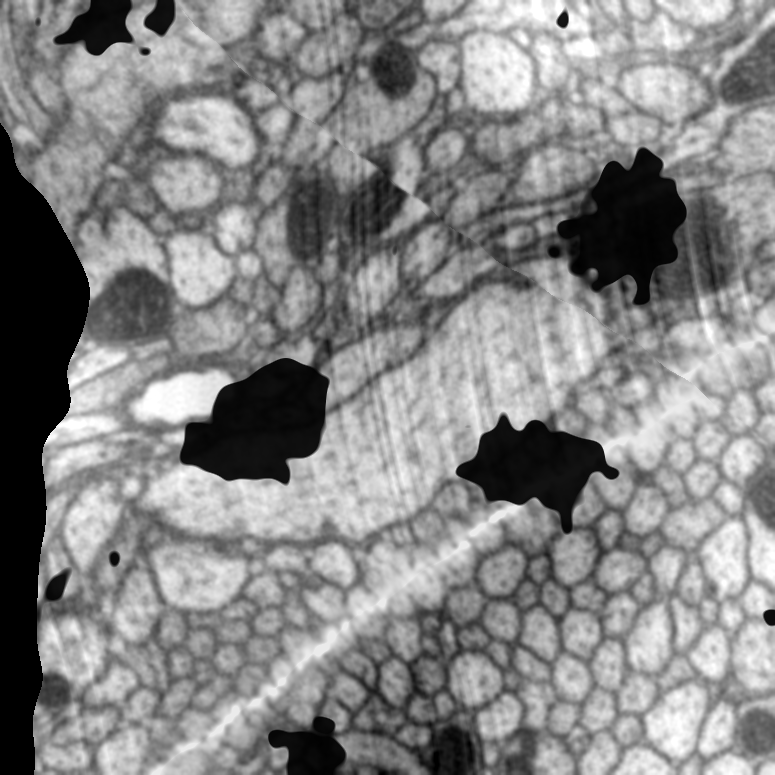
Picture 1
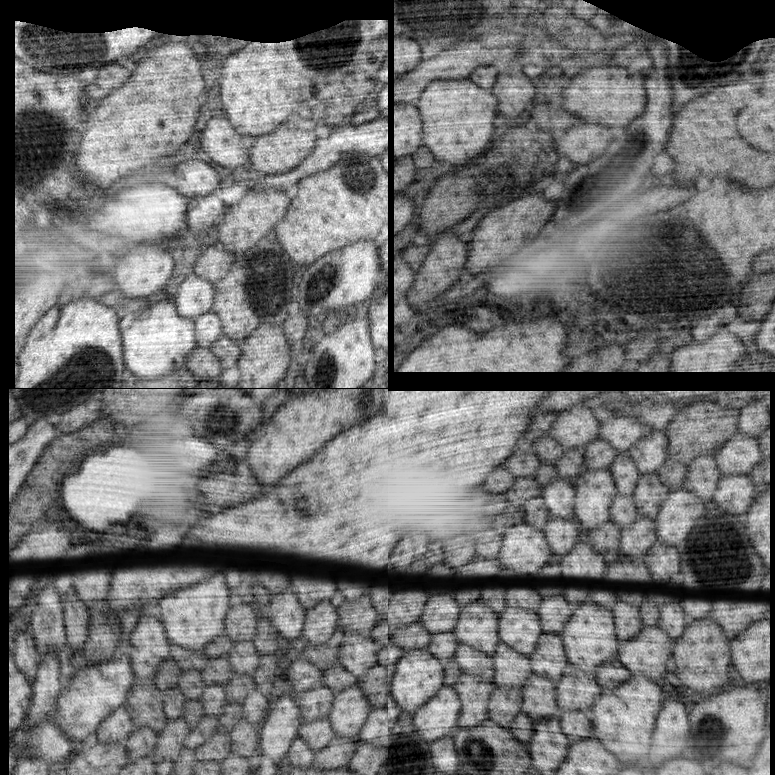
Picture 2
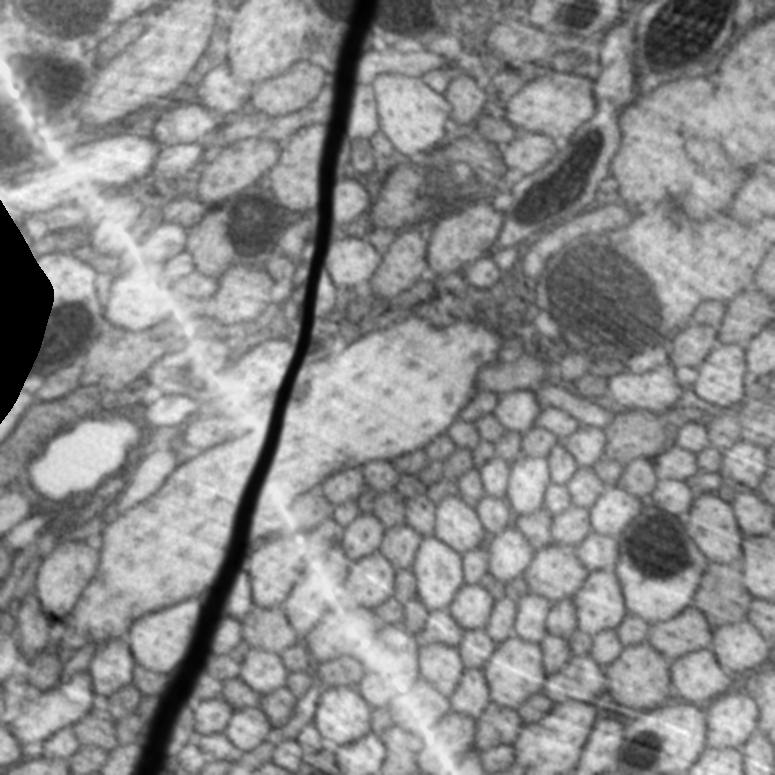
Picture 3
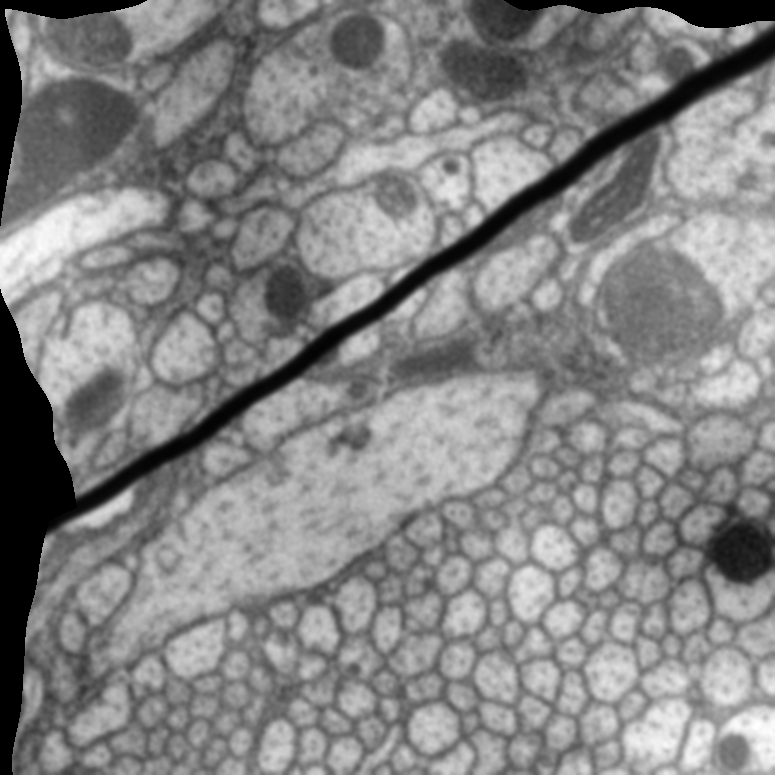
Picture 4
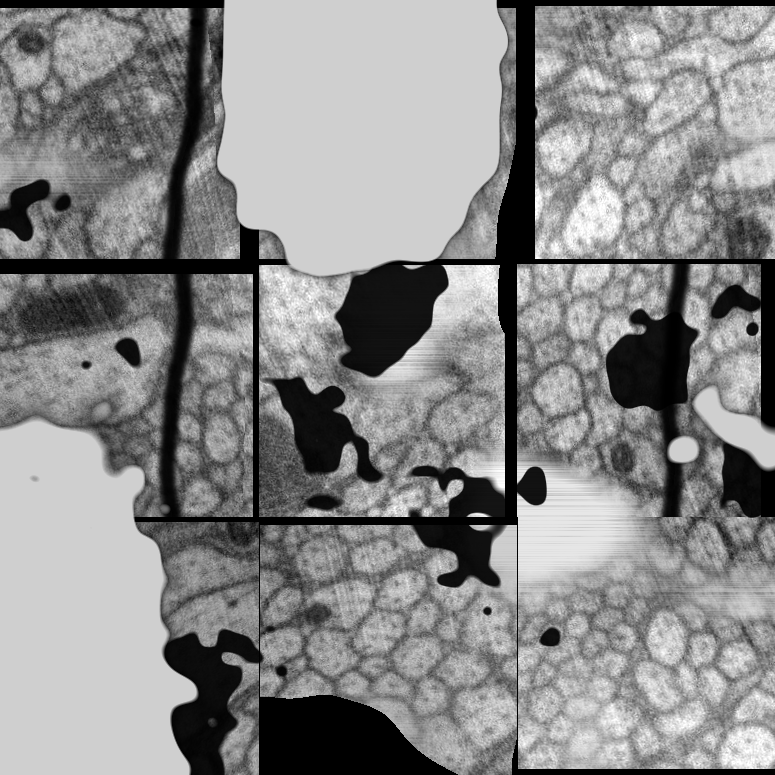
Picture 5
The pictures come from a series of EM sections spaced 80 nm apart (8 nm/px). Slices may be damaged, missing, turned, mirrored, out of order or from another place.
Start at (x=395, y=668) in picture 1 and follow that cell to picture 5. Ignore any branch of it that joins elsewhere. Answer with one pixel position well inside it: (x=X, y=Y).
(x=737, y=658)

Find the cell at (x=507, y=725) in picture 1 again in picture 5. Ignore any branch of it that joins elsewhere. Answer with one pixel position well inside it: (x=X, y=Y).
(x=565, y=435)

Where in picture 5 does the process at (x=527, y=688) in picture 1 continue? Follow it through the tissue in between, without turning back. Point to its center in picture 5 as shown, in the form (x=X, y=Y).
(x=607, y=418)

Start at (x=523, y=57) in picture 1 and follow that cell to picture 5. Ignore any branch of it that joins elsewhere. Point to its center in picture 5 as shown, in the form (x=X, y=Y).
(x=88, y=45)

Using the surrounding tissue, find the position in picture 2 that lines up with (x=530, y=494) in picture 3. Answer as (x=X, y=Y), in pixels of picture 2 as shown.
(x=595, y=507)

